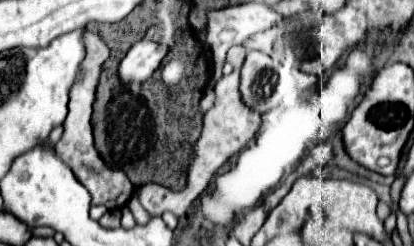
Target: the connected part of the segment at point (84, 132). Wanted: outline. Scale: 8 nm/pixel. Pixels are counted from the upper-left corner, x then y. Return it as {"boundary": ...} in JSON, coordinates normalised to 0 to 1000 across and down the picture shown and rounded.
{"boundary":[[[205,122],[200,171],[205,171],[205,236],[200,236],[191,301],[167,366],[167,423],[162,423],[167,455],[162,455],[157,496],[152,496],[152,553],[133,585],[133,618],[143,626],[143,642],[152,642],[152,659],[162,659],[162,675],[171,675],[186,732],[215,772],[215,789],[225,805],[220,813],[225,837],[249,829],[263,854],[283,854],[283,846],[297,846],[307,829],[307,813],[316,805],[321,756],[316,756],[307,707],[297,707],[297,691],[268,691],[239,642],[239,618],[225,593],[225,537],[220,537],[220,431],[229,407],[229,358],[239,333],[244,268],[263,236],[263,195],[249,179],[249,163],[234,138],[225,138],[215,122]]]}

